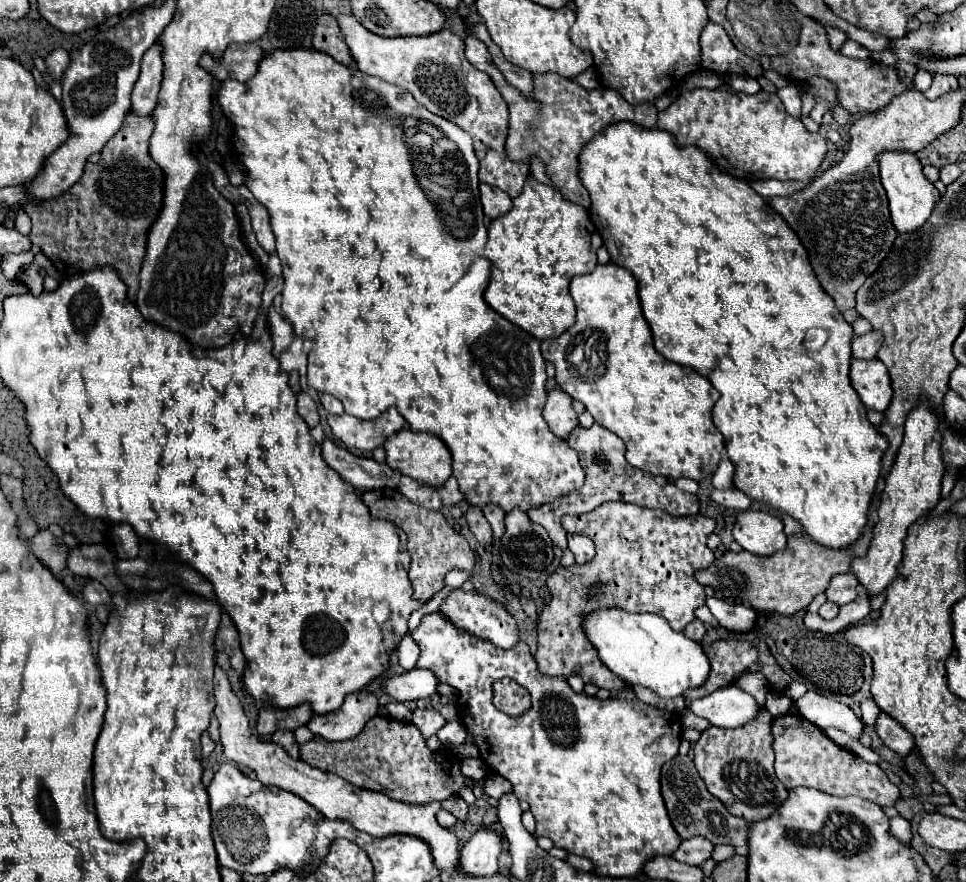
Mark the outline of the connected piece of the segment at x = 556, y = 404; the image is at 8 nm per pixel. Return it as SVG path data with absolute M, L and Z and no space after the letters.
M554 388L548 394L548 402L544 406L544 420L548 422L550 430L560 438L568 438L568 434L578 426L578 414L574 412L572 402L574 400L560 388Z

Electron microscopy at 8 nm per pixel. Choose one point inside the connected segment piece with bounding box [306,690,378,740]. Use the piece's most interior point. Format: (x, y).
(358, 708)

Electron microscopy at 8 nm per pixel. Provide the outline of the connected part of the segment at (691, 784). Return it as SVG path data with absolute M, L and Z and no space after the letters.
M674 756L672 760L668 760L662 766L662 798L666 802L668 808L668 816L676 828L676 832L686 840L692 836L704 836L708 838L712 844L732 844L736 848L742 848L748 844L748 824L738 818L732 816L724 804L714 798L706 786L704 780L700 778L694 762L690 756Z

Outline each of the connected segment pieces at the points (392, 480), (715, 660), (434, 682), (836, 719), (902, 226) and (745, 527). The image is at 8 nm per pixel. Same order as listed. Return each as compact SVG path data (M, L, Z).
M330 438L322 440L322 458L330 468L334 468L342 480L352 484L356 490L376 490L376 488L396 488L400 472L392 470L388 464L378 464L372 458L354 456L346 448L336 446Z
M718 640L718 642L712 642L710 646L704 646L704 650L706 650L706 656L710 658L712 670L704 686L700 686L698 690L690 690L686 694L686 698L690 700L706 696L722 686L732 684L738 672L746 670L758 660L756 648L750 646L748 642L738 642L738 640Z
M414 668L410 672L392 676L382 686L398 702L412 702L438 694L438 678L434 678L434 672L422 668Z
M808 690L802 698L798 698L796 702L798 712L812 722L814 726L826 730L826 728L838 728L842 732L846 732L852 738L860 738L860 734L864 732L864 724L862 720L854 714L854 710L842 702L836 702L832 698L824 698L812 690Z
M884 152L878 156L880 162L880 178L890 202L890 216L894 228L902 234L906 230L918 230L922 222L930 218L936 204L940 202L940 192L934 188L930 180L924 178L922 166L914 154L908 152Z
M760 510L738 512L732 536L744 550L756 556L770 556L786 548L782 520Z

